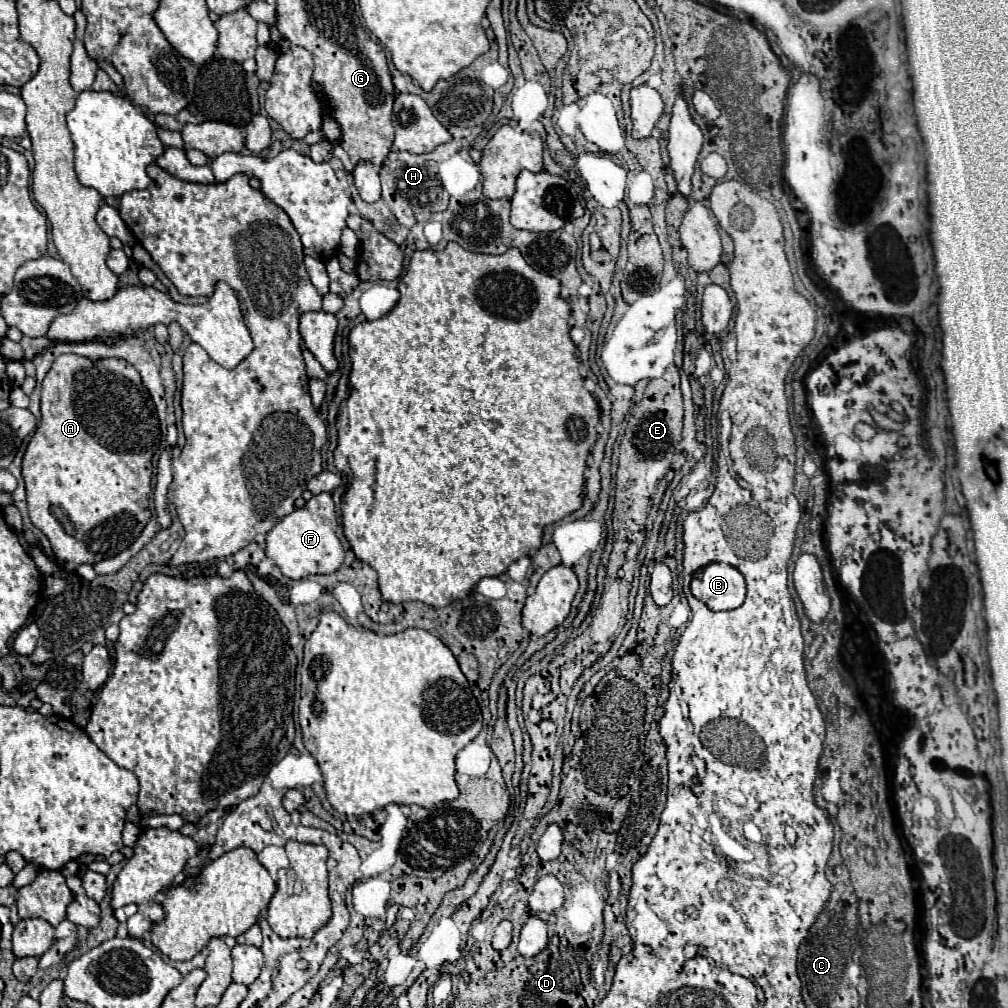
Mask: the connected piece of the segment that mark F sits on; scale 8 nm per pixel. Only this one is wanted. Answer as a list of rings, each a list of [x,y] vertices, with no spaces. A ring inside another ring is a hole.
[[[331,493],[313,495],[305,507],[295,509],[291,515],[281,519],[269,533],[267,533],[267,557],[275,561],[281,573],[289,579],[303,579],[315,573],[335,573],[343,563],[343,547],[335,535],[337,517]]]

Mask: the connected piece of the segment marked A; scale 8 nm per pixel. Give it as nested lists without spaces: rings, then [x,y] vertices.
[[[67,355],[63,359],[55,359],[53,367],[43,379],[41,385],[41,421],[37,425],[37,431],[33,439],[27,445],[25,457],[23,457],[23,479],[27,487],[27,507],[29,507],[29,517],[35,527],[39,527],[47,539],[51,541],[53,553],[61,561],[73,561],[77,565],[81,563],[99,563],[103,557],[115,557],[117,553],[125,551],[143,531],[147,521],[151,519],[149,511],[149,493],[151,493],[151,477],[153,477],[153,455],[157,453],[161,443],[161,431],[159,431],[159,417],[155,411],[155,403],[149,397],[147,389],[141,383],[139,373],[123,359],[99,359],[91,361],[81,355]]]

